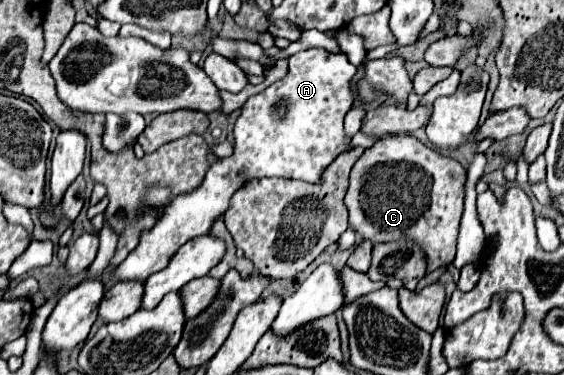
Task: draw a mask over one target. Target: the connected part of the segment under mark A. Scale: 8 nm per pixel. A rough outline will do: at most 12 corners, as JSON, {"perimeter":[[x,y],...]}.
{"perimeter":[[307,49],[249,97],[233,155],[111,275],[145,281],[253,179],[319,183],[353,149],[357,67]]}

